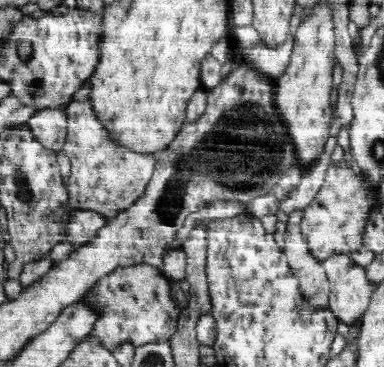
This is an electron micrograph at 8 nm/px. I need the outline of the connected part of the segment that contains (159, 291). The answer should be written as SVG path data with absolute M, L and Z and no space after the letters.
M170 250L163 258L162 269L153 265L116 268L87 291L83 297L104 308L95 330L91 333L99 338L98 348L113 350L115 344L125 339L131 339L135 346L171 339L176 332L178 314L182 308L173 302L170 282L184 278L186 258L187 253L184 250Z

